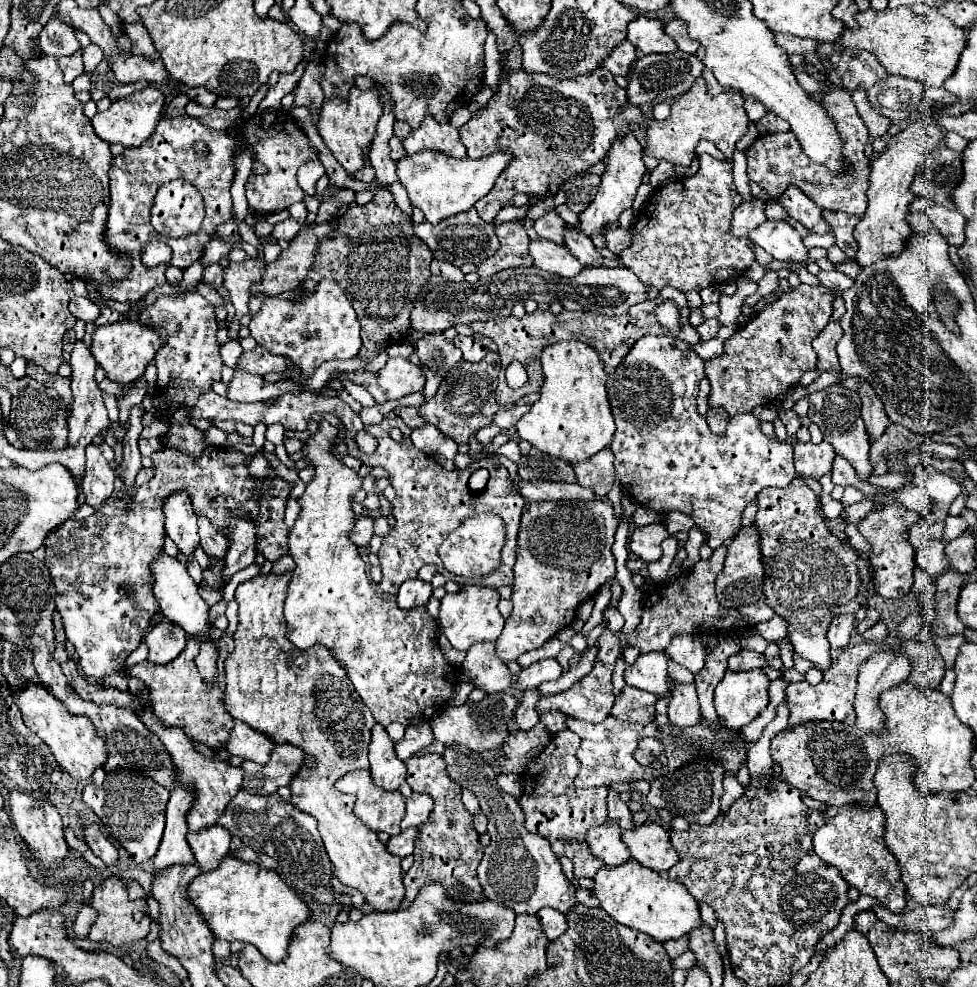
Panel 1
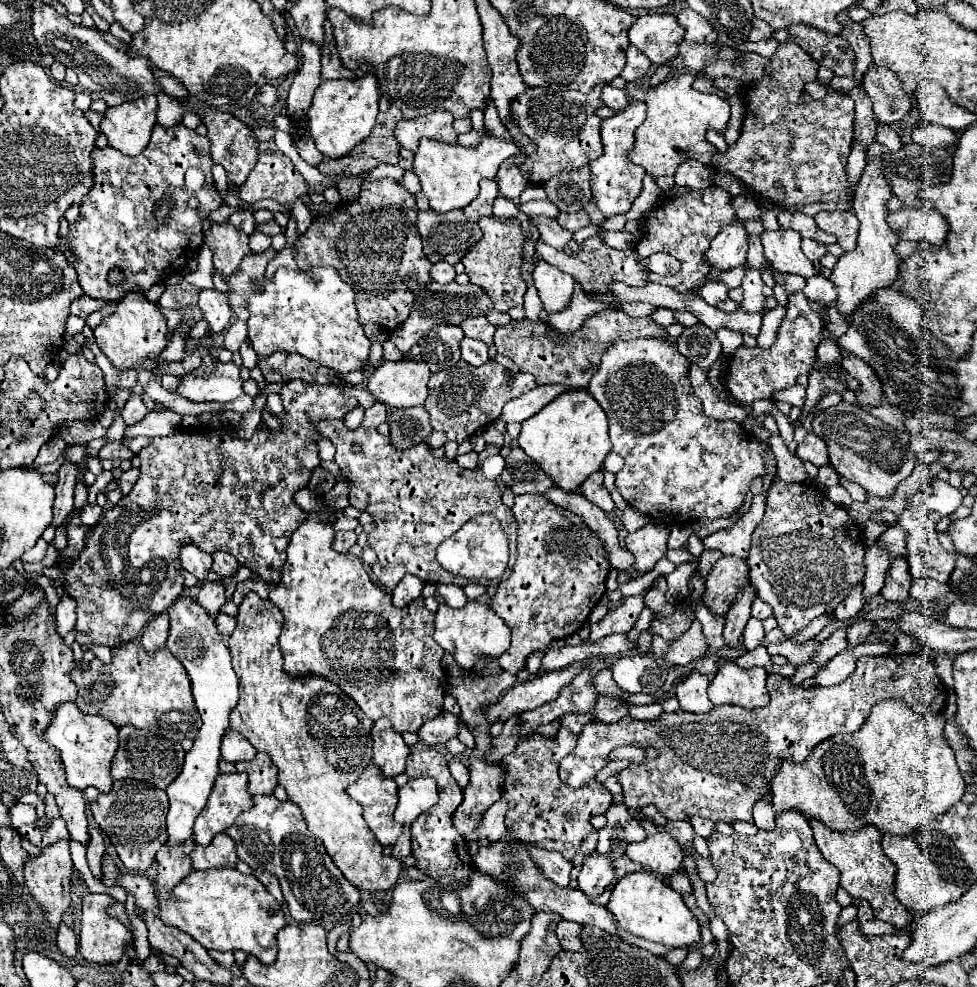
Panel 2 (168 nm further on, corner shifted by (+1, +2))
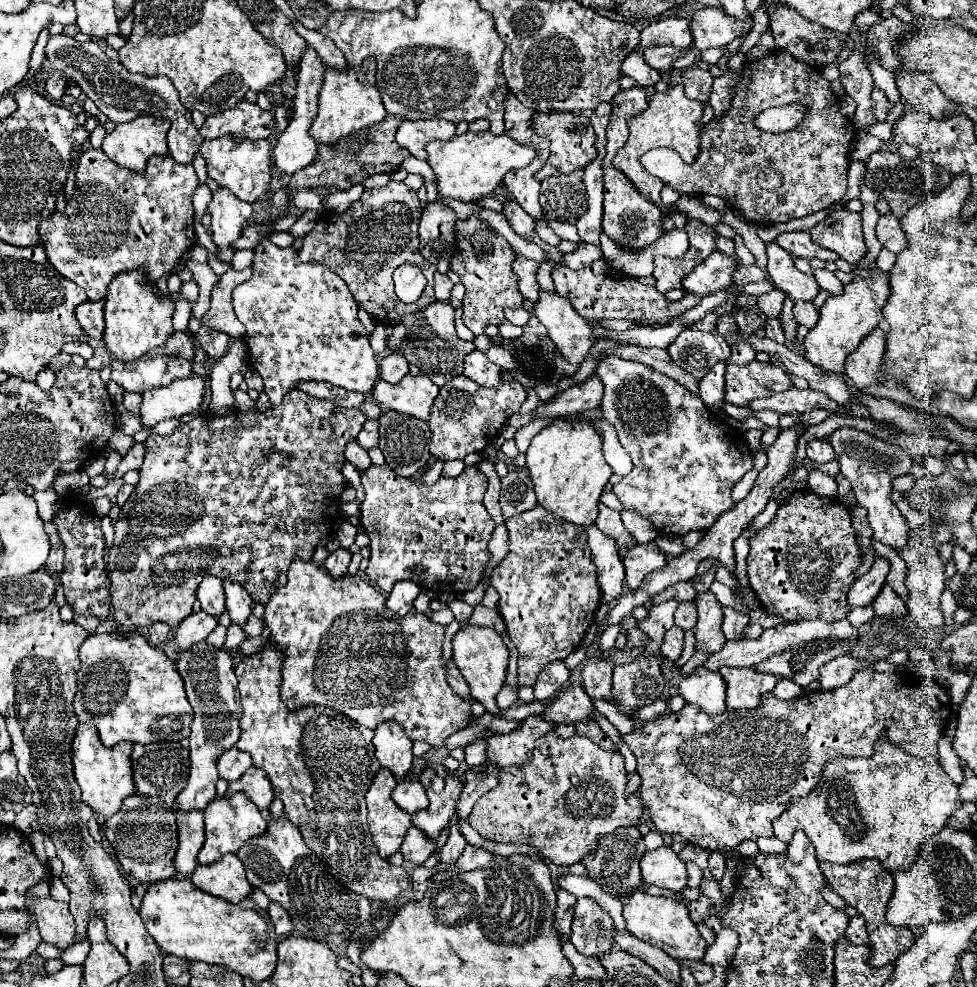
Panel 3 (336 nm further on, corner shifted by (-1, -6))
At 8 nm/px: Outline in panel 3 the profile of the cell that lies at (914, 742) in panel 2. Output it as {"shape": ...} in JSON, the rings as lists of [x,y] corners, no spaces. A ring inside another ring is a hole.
{"shape":[[[879,738],[871,758],[839,758],[827,762],[823,768],[823,782],[819,782],[807,798],[793,800],[787,812],[773,822],[773,830],[783,842],[789,842],[795,830],[803,830],[817,850],[817,860],[849,864],[863,858],[877,858],[887,870],[895,872],[897,868],[911,866],[925,840],[941,832],[949,816],[959,808],[959,786],[935,758],[911,756],[905,748],[891,744],[887,738]]]}

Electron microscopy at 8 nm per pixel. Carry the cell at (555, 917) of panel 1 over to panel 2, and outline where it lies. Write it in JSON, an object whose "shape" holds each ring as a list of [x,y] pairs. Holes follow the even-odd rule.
{"shape":[[[561,920],[557,924],[557,936],[561,940],[561,946],[563,950],[573,950],[573,952],[583,952],[583,942],[581,942],[581,926],[579,924],[573,924],[573,922],[567,922],[567,920]]]}

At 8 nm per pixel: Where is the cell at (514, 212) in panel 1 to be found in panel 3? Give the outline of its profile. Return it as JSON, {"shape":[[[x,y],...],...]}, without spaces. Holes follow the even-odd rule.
{"shape":[[[549,220],[549,226],[551,226],[551,228],[557,232],[557,236],[561,236],[563,240],[575,240],[575,242],[579,242],[579,236],[577,236],[577,228],[575,228],[575,224]]]}

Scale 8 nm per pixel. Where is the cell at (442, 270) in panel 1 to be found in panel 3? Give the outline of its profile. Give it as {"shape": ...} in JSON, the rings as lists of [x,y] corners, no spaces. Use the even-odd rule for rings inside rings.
{"shape":[[[435,272],[435,296],[439,302],[447,302],[451,298],[453,282],[447,278],[447,274]]]}

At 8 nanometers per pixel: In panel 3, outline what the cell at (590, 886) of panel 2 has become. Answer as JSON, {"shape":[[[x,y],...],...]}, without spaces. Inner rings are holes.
{"shape":[[[577,898],[575,902],[575,918],[573,918],[573,946],[587,954],[599,956],[613,948],[611,942],[611,916],[593,900],[593,898]]]}

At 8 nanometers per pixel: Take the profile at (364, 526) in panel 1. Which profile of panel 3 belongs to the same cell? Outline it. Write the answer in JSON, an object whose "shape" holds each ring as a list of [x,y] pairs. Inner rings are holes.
{"shape":[[[339,548],[327,556],[325,568],[329,570],[331,576],[343,576],[343,574],[347,574],[349,562],[351,562],[351,552],[347,548]]]}

